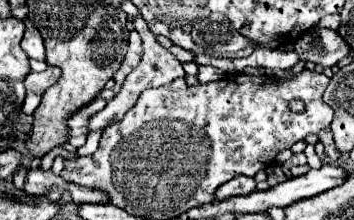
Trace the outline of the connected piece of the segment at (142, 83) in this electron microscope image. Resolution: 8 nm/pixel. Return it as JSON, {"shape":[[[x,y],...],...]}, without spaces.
{"shape":[[[129,17],[129,21],[135,23],[135,31],[137,31],[137,33],[141,35],[141,39],[143,39],[143,57],[141,57],[141,63],[127,75],[127,79],[125,79],[125,83],[123,83],[123,89],[119,91],[117,99],[113,99],[103,111],[99,111],[95,117],[91,117],[91,131],[93,131],[93,129],[103,129],[103,127],[107,127],[107,125],[119,121],[119,119],[137,103],[139,95],[141,95],[145,89],[161,87],[161,85],[171,83],[173,79],[185,75],[183,65],[175,59],[175,55],[173,55],[171,51],[167,51],[165,47],[161,47],[161,45],[157,43],[157,37],[149,31],[147,21],[145,21],[143,17]]]}

